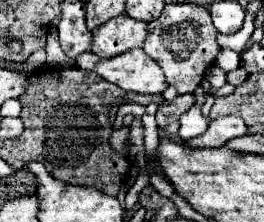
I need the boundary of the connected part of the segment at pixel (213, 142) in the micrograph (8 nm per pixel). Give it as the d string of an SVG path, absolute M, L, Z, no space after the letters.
M222 116L216 120L210 120L210 126L204 134L188 140L186 144L190 148L220 148L228 140L248 134L248 126L240 116Z

